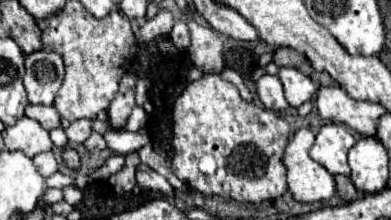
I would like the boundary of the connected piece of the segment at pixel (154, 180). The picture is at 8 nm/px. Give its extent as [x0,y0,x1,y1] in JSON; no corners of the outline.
[136,164,174,196]

